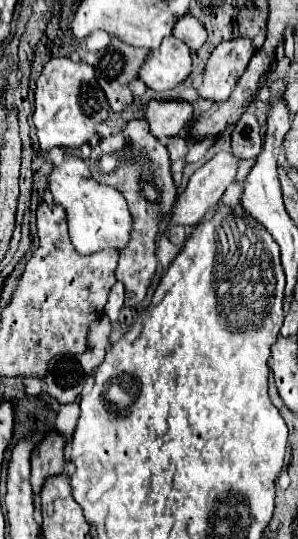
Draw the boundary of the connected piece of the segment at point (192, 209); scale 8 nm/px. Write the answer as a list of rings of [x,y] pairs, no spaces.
[[[216,153],[204,163],[188,181],[186,191],[180,195],[172,215],[172,223],[198,223],[210,207],[224,195],[226,187],[234,183],[240,159],[232,153]]]

